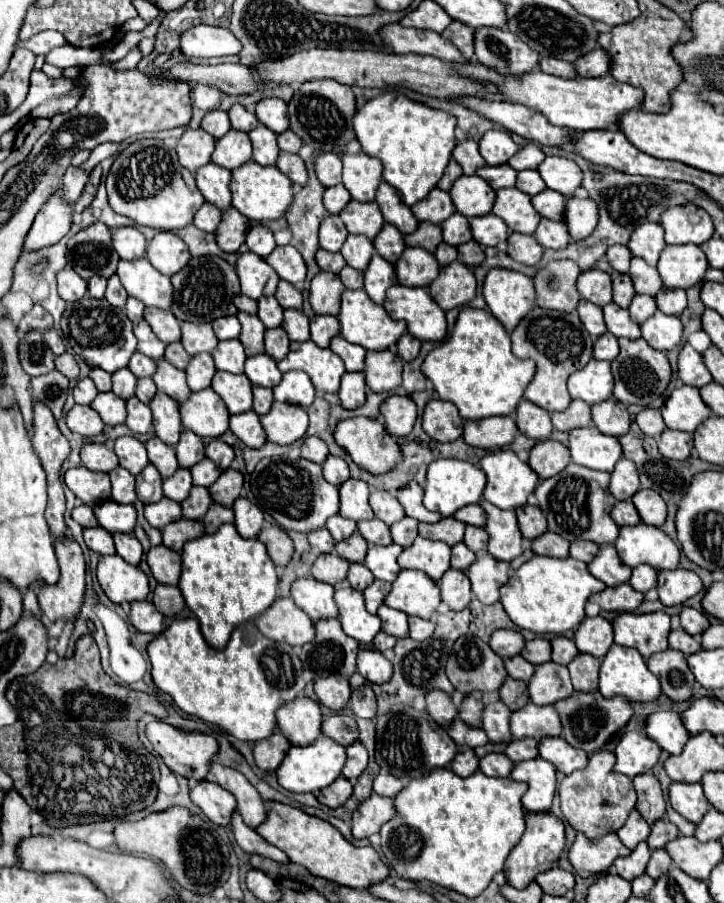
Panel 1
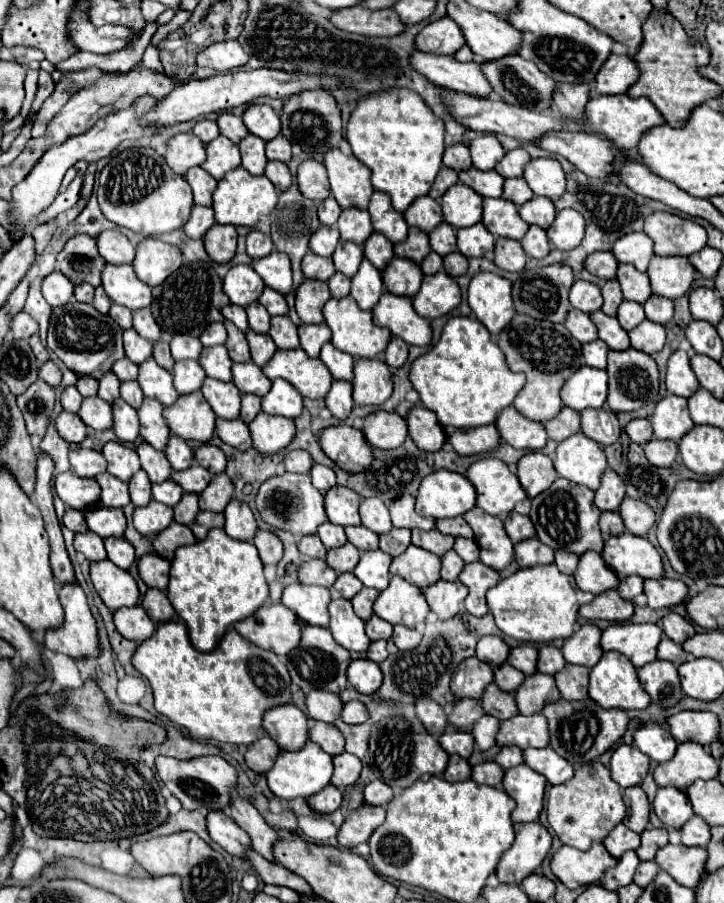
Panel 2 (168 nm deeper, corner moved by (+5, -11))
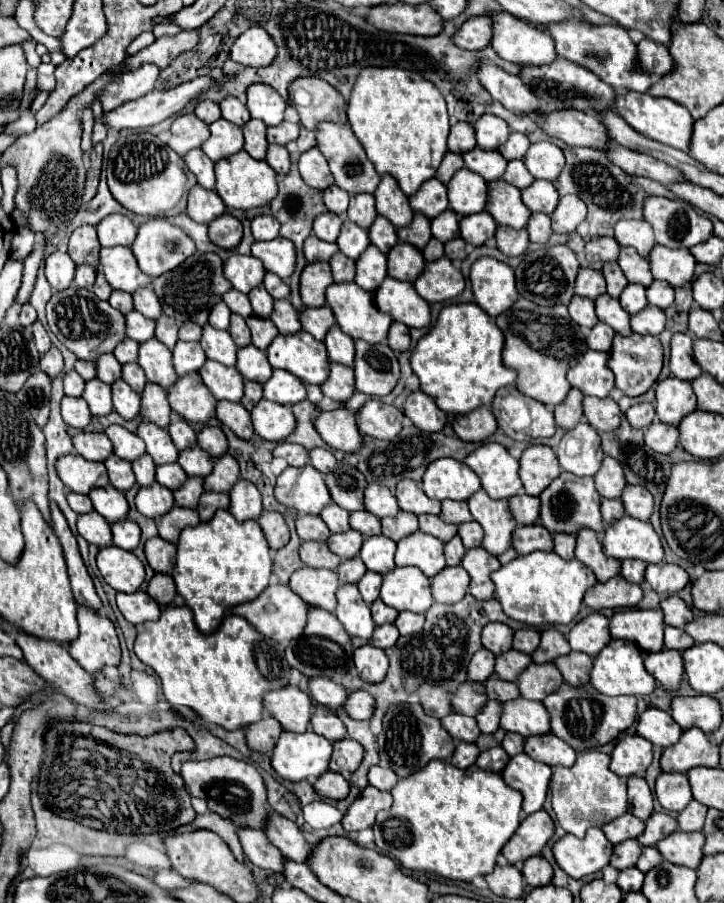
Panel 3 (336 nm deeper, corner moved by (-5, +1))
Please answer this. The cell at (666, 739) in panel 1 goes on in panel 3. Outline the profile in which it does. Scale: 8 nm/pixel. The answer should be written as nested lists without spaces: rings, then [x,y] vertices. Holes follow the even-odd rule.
[[[648,707],[640,715],[636,731],[650,743],[662,745],[662,747],[674,745],[682,735],[682,729],[678,727],[678,723],[674,723],[672,715],[662,709],[656,709],[656,707]]]

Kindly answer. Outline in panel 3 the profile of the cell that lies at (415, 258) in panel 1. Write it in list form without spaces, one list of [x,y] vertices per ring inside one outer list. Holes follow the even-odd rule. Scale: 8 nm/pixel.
[[[398,243],[386,257],[388,257],[388,277],[398,281],[414,283],[414,279],[418,279],[422,267],[426,265],[422,251],[410,243]]]

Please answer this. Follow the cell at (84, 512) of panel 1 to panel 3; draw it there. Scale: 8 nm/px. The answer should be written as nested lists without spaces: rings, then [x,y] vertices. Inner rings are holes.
[[[68,493],[68,503],[76,513],[90,513],[92,511],[92,503],[88,495],[80,495],[80,493]]]

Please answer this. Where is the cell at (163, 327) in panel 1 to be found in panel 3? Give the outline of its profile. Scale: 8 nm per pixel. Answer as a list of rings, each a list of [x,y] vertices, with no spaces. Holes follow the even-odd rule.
[[[152,287],[138,289],[132,297],[134,297],[134,309],[140,311],[144,317],[148,317],[148,319],[158,319],[158,317],[162,315],[162,307],[160,307],[158,297],[154,295]]]

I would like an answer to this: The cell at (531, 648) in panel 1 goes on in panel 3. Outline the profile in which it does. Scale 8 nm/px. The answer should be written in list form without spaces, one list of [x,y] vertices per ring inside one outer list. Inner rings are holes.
[[[520,629],[514,633],[514,649],[522,651],[526,655],[532,655],[534,649],[538,649],[540,643],[540,633],[536,629]]]

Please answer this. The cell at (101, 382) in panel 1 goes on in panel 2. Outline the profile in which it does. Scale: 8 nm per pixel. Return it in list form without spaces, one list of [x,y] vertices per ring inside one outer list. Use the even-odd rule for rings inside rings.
[[[78,377],[76,389],[80,391],[82,397],[92,397],[92,395],[96,395],[96,391],[98,391],[98,381],[92,379],[92,377]]]

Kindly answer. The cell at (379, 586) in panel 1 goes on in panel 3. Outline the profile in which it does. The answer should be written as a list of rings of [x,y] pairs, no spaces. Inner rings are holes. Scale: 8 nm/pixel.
[[[368,571],[360,581],[358,581],[358,589],[364,597],[366,603],[374,603],[380,597],[380,583],[382,583],[382,575]]]

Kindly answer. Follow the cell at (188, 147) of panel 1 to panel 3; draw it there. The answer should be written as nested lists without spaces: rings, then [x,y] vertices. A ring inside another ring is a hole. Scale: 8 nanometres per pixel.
[[[180,115],[174,119],[172,123],[172,139],[170,139],[170,147],[184,157],[190,149],[202,147],[202,143],[210,137],[208,125],[202,123],[196,115]]]

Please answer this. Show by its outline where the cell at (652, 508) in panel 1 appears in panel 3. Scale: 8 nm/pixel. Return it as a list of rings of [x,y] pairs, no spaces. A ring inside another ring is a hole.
[[[628,485],[620,499],[622,499],[626,513],[630,517],[640,519],[640,521],[650,521],[650,515],[652,515],[652,509],[654,509],[654,499],[652,499],[650,491],[646,491],[646,487]]]

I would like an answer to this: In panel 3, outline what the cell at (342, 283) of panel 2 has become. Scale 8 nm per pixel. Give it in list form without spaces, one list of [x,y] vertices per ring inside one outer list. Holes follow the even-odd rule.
[[[338,253],[330,259],[330,265],[332,265],[332,275],[334,275],[334,281],[338,283],[344,283],[344,281],[354,281],[354,275],[356,275],[356,267],[354,267],[354,261],[348,259],[346,255]]]

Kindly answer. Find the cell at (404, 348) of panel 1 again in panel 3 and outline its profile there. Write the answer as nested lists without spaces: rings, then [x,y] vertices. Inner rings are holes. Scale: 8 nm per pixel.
[[[392,323],[390,333],[388,333],[388,343],[392,347],[392,351],[402,353],[410,349],[410,333],[408,327],[404,323]]]

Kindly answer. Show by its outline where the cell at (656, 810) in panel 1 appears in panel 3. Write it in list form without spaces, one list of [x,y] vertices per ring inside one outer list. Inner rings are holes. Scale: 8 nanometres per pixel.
[[[630,777],[628,779],[628,803],[630,813],[642,821],[646,821],[654,811],[654,795],[642,777]]]

